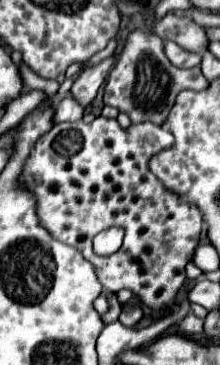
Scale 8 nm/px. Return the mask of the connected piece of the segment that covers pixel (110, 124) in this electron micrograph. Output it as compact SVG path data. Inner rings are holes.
M96 117L92 123L56 123L44 137L40 137L22 173L22 181L38 199L36 213L42 227L46 227L58 241L76 247L96 267L96 275L106 291L118 293L120 289L130 289L146 307L154 311L170 309L176 303L176 293L186 279L184 267L192 261L202 229L202 213L198 207L162 187L162 183L148 169L148 161L158 151L172 145L174 137L170 131L154 123L138 123L128 129L122 129L116 119L106 117ZM108 227L122 227L124 243L112 255L94 255L92 239Z

